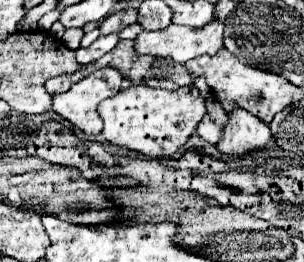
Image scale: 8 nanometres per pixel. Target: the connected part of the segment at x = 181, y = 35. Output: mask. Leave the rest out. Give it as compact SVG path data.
M213 20L205 28L189 28L171 24L169 28L147 32L143 30L135 38L135 50L139 54L153 54L161 58L173 58L179 64L209 54L215 56L223 48L223 24Z

